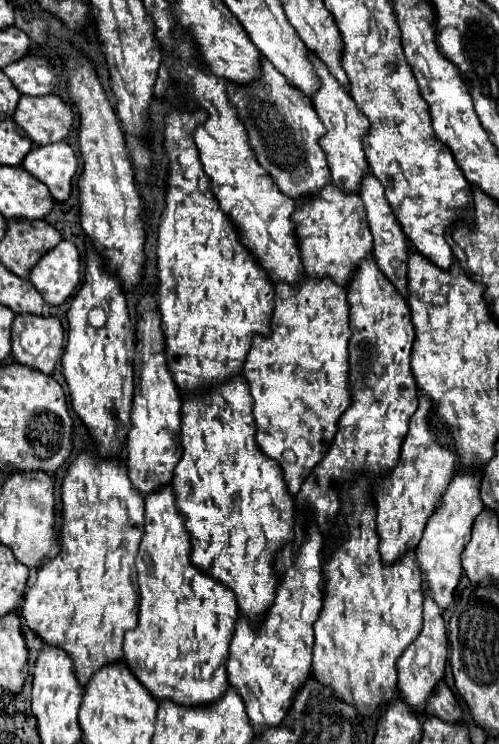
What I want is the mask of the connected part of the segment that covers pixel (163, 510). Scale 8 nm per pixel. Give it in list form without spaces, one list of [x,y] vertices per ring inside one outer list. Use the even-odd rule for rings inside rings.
[[[162,486],[158,492],[146,496],[146,534],[136,556],[140,590],[138,626],[124,636],[124,662],[156,702],[170,700],[180,706],[208,706],[228,690],[228,644],[232,640],[238,604],[230,588],[200,572],[188,556],[190,536],[184,530],[184,518],[176,512],[172,486]]]

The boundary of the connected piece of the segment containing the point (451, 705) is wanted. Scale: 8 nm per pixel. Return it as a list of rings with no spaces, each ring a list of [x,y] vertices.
[[[440,682],[436,686],[434,696],[428,704],[428,712],[432,712],[434,716],[440,716],[440,720],[446,720],[446,722],[460,722],[462,720],[462,710],[460,710],[454,694],[446,686],[446,682]]]

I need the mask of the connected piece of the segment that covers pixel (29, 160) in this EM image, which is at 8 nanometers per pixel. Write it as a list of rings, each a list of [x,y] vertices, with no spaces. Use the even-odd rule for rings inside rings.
[[[66,142],[38,146],[24,158],[22,166],[38,180],[42,180],[58,202],[66,202],[72,192],[72,178],[78,170],[74,150]]]

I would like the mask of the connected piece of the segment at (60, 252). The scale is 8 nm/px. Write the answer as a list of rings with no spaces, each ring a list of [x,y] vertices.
[[[62,240],[32,268],[30,282],[52,304],[64,304],[80,282],[80,254],[72,242]]]

